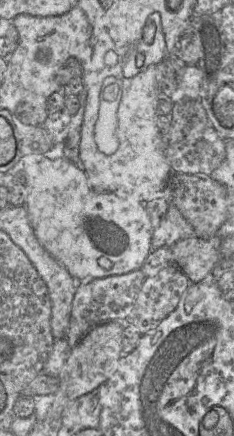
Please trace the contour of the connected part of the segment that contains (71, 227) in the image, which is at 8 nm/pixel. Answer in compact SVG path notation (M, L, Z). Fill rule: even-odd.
M29 154L24 156L21 160L22 168L25 173L25 187L27 190L27 197L25 207L28 212L29 220L34 230L35 236L43 248L59 263L61 263L73 278L77 279L94 279L104 278L113 275L122 275L131 271L140 269L144 264L147 256L152 251L152 234L154 228L152 227L150 217L146 211L145 205L133 198L125 198L122 195L107 194L94 190L88 183L87 176L83 170L80 170L73 162L66 158L50 159L42 154ZM100 257L106 257L112 263L109 269L101 267L98 263Z

